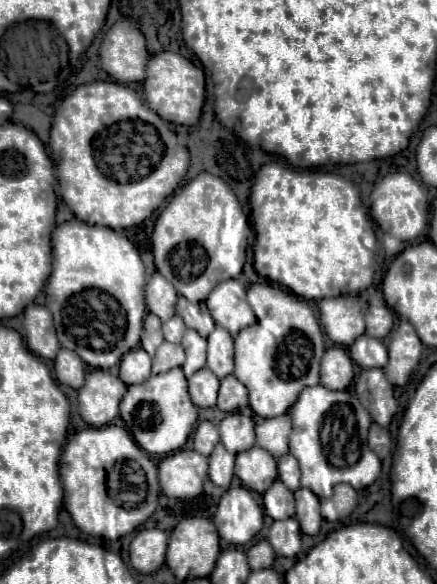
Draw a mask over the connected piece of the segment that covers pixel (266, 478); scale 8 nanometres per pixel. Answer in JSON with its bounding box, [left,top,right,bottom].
[236,445,278,493]

